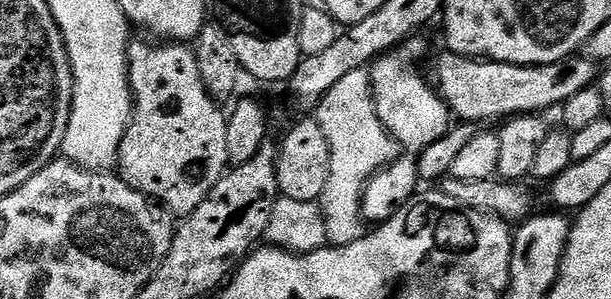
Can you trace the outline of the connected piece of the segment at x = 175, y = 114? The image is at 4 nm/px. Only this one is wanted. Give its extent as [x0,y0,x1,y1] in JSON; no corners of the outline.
[118,40,229,215]

